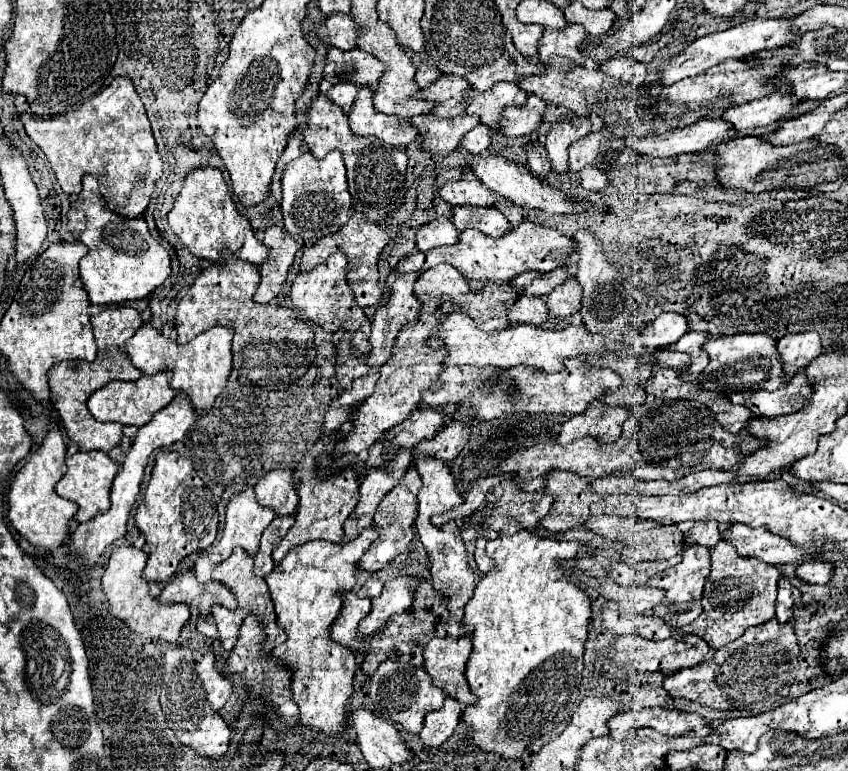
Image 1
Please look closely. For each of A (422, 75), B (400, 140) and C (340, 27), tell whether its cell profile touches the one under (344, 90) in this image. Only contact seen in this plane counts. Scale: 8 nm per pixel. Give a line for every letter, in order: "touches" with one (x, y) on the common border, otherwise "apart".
A: apart
B: touches (356, 99)
C: apart

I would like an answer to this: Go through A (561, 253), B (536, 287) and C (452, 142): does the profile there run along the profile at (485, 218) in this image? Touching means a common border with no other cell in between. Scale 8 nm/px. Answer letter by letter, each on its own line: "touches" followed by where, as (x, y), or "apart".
A: touches (487, 234)
B: apart
C: apart

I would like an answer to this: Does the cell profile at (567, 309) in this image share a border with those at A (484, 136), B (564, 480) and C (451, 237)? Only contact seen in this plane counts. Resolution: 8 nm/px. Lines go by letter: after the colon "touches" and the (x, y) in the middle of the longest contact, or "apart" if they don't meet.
A: apart
B: apart
C: apart

